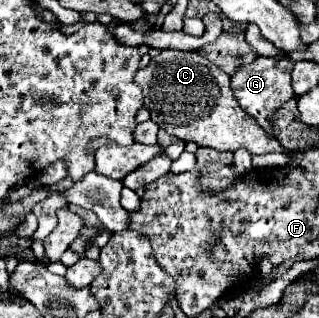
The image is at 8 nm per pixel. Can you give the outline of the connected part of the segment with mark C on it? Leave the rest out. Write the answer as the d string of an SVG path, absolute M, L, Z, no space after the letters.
M159 51L147 67L135 73L135 83L143 89L143 101L151 113L151 121L185 143L195 141L197 145L219 151L237 151L245 147L253 155L283 151L279 141L269 137L265 129L241 109L233 97L229 75L209 63L201 53Z

